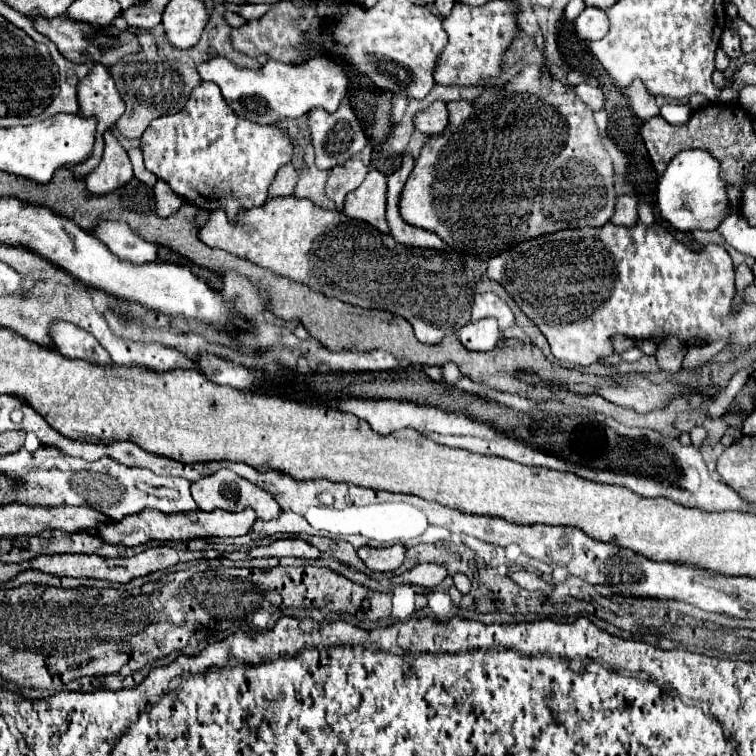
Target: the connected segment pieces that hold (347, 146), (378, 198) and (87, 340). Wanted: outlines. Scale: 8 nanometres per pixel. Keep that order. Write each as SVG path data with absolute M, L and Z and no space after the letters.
M341 105L335 113L327 113L323 109L309 111L307 125L311 131L311 143L315 147L315 165L323 171L331 171L335 165L345 163L367 145L367 137L349 105Z
M371 167L365 181L347 195L345 213L351 219L365 221L379 231L389 233L385 209L387 209L387 177L375 167Z
M59 321L59 323L51 323L51 337L55 347L59 347L57 351L69 359L83 359L87 363L93 365L111 365L111 357L107 355L107 351L103 351L103 347L93 339L91 333L67 323L67 321Z

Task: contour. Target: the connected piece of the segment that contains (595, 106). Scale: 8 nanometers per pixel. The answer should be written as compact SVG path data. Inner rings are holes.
M577 85L577 87L573 87L573 91L575 91L575 95L579 95L579 99L583 99L583 103L587 103L593 111L601 111L603 109L603 103L605 103L605 99L603 99L603 93L601 93L601 89L599 87L585 87L585 85Z

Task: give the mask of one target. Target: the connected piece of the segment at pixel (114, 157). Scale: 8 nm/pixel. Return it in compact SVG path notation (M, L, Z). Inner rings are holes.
M111 131L105 133L105 153L99 167L85 177L85 185L93 195L107 195L123 187L133 177L127 151Z

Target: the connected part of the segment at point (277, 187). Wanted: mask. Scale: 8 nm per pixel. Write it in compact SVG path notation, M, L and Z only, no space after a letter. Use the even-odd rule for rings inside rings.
M285 163L277 171L277 175L273 177L273 181L269 185L269 197L267 197L267 201L271 201L277 195L293 195L295 183L297 183L297 171L293 169L291 163Z

